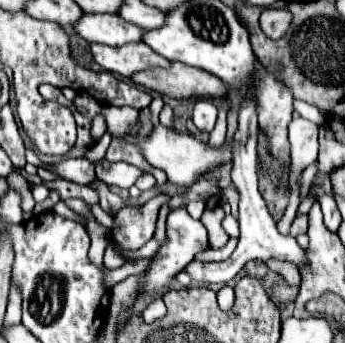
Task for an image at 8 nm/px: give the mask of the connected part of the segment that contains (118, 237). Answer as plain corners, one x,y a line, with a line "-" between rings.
165,195
153,198
153,207
126,208
113,216
111,238
123,250
139,250
147,240
153,238
156,222
161,206
165,202

